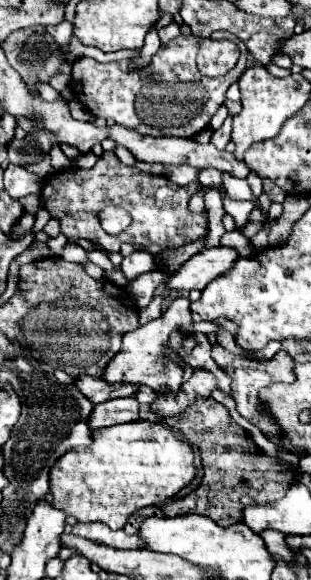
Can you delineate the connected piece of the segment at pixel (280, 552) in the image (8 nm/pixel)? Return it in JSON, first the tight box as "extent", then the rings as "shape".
{"extent":[261,532,295,562],"shape":[[[263,532],[261,538],[265,540],[265,544],[267,544],[267,548],[269,548],[271,554],[281,556],[285,562],[291,562],[291,560],[293,560],[295,552],[287,548],[287,544],[285,544],[285,536],[281,536],[279,532]]]}

